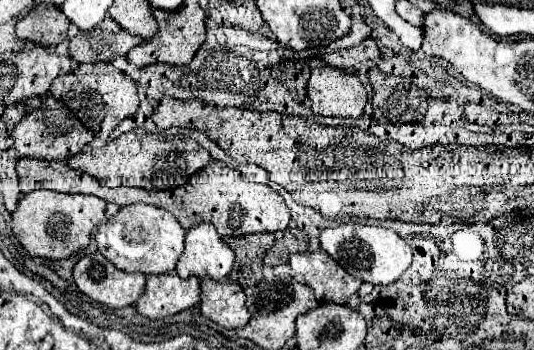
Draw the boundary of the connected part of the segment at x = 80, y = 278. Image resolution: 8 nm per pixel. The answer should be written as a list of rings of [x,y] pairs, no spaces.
[[[99,251],[93,255],[85,255],[77,261],[75,269],[73,269],[73,277],[75,277],[75,285],[81,293],[85,293],[87,297],[91,297],[97,303],[103,303],[111,309],[121,309],[127,305],[133,305],[139,295],[145,291],[145,277],[143,273],[127,273],[117,269],[113,263],[109,263]]]

